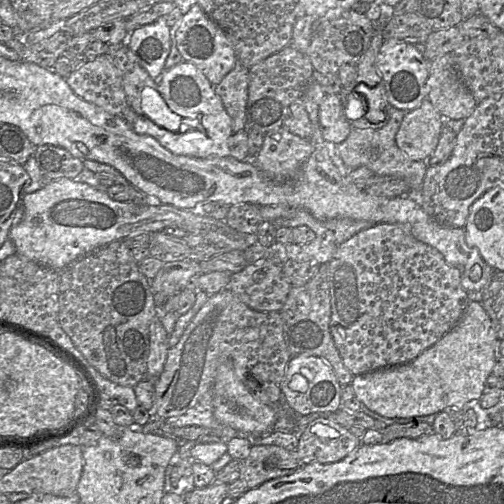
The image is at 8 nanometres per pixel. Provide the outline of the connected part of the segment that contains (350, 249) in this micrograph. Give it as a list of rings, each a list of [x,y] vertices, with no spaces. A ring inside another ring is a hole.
[[[402,223],[375,224],[339,244],[329,262],[329,282],[331,299],[330,332],[345,367],[353,375],[364,374],[413,360],[455,326],[469,303],[468,293],[461,285],[460,271],[448,264],[437,249],[417,240],[412,235],[410,226]]]

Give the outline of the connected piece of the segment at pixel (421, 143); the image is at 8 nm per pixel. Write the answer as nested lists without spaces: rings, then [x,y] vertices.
[[[425,98],[417,108],[406,112],[396,134],[396,144],[410,159],[427,161],[438,144],[443,126],[442,115]]]

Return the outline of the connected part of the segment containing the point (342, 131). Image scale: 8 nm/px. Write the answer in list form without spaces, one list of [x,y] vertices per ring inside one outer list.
[[[326,95],[320,106],[319,123],[324,140],[329,145],[338,145],[350,135],[353,127],[351,114],[345,110],[340,95]]]

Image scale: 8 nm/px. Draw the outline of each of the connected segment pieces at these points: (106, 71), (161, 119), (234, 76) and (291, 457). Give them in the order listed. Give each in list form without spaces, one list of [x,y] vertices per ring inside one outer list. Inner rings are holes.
[[[108,54],[98,56],[93,61],[87,61],[65,79],[77,96],[112,115],[122,117],[124,109],[129,107],[121,73]]]
[[[144,87],[141,92],[141,107],[143,116],[158,126],[173,132],[179,131],[183,118],[169,108],[159,91]]]
[[[237,60],[234,68],[214,87],[232,119],[233,133],[245,130],[249,68]]]
[[[253,445],[243,460],[242,475],[249,489],[262,483],[295,472],[302,466],[296,450],[277,445]]]

